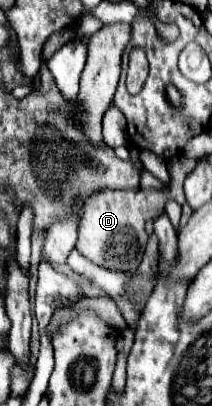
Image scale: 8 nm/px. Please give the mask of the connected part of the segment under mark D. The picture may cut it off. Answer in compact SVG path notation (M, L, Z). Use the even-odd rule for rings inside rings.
M178 155L167 160L167 169L170 176L168 189L100 189L92 193L82 209L82 219L78 227L78 241L76 249L92 263L106 267L110 271L128 271L134 273L142 261L148 233L144 229L148 219L156 219L162 215L164 205L170 199L178 201L178 205L184 205L184 179L186 173L196 165L194 159L186 159L184 155Z

